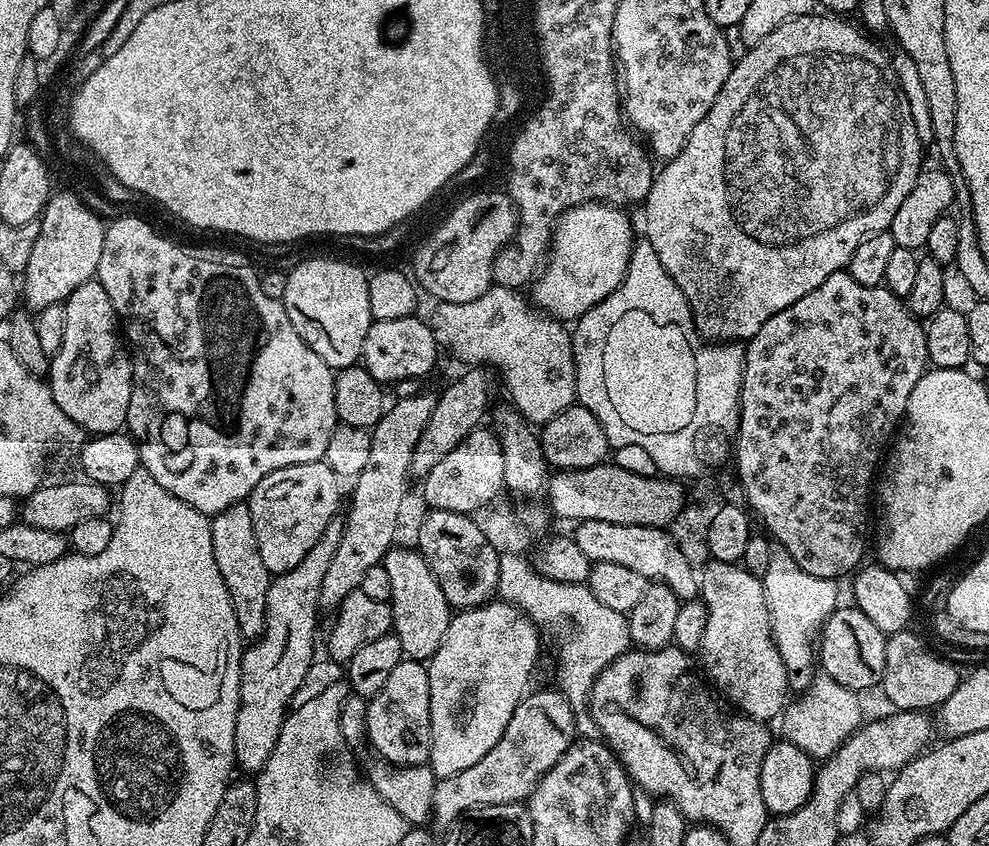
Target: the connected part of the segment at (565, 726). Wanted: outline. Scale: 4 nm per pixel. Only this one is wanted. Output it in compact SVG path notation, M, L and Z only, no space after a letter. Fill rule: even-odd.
M558 690L551 691L529 691L514 710L500 741L486 755L478 758L478 762L474 762L474 766L469 766L461 773L437 779L434 790L434 806L432 807L432 820L435 823L453 823L452 825L455 825L464 813L469 812L472 808L481 808L491 804L519 804L527 801L538 786L538 782L556 765L558 758L562 758L562 754L566 754L566 750L577 735L576 713L573 712L570 702Z

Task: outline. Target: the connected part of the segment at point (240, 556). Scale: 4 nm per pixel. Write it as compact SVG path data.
M241 502L226 506L226 510L211 517L211 521L210 542L214 542L214 562L218 562L218 574L222 574L222 582L226 582L238 630L245 641L254 641L266 626L266 590L270 590L273 577L262 562L258 538L254 538L254 518L250 518L247 503Z

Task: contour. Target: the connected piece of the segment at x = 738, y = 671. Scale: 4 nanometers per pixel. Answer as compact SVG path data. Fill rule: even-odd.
M709 559L707 565L698 574L698 594L707 606L706 631L698 653L702 658L702 667L709 683L715 686L734 704L743 715L761 722L772 722L782 714L790 693L790 677L785 663L778 654L773 642L772 623L769 607L766 606L764 583L761 577L750 574L743 565L718 562Z

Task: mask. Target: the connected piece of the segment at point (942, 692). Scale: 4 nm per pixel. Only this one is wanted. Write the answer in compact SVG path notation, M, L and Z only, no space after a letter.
M912 630L902 632L893 632L888 636L886 642L886 666L884 667L884 679L882 685L886 695L897 710L902 712L922 712L925 710L939 709L941 704L954 694L954 690L960 685L961 673L956 673L956 668L948 660L943 660L940 656L935 656L918 637L912 633Z

